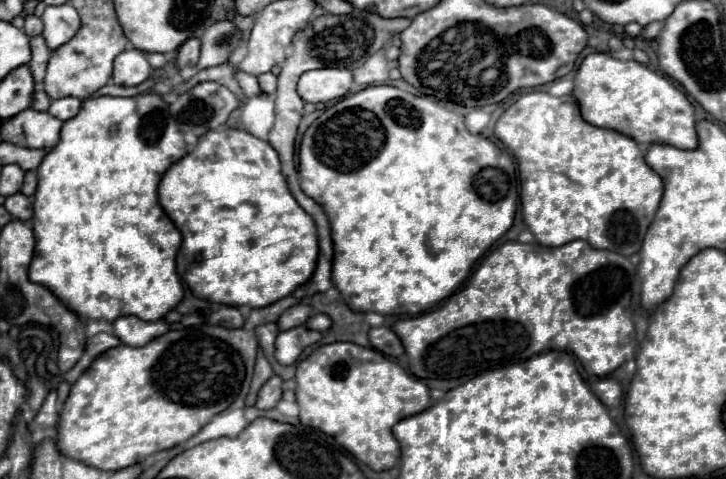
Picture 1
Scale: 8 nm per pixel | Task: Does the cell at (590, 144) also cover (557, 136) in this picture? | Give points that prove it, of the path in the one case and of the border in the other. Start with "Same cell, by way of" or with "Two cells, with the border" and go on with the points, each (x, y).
Same cell, by way of (574, 150)

